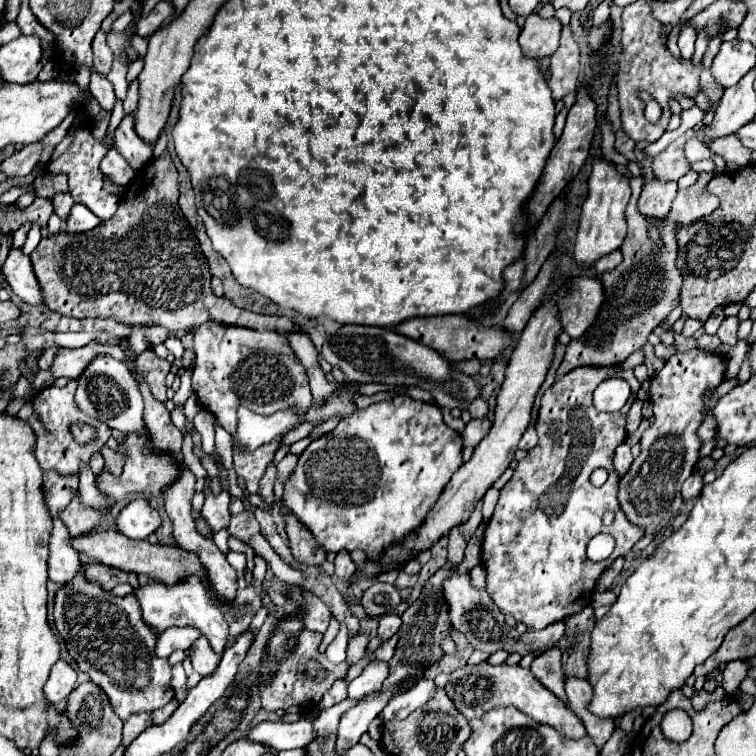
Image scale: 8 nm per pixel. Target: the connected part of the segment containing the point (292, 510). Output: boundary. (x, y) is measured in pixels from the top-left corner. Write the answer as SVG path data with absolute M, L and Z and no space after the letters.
M395 397L373 403L341 421L329 435L307 445L307 449L299 455L293 473L283 483L281 517L287 519L293 515L313 533L319 547L327 553L351 553L359 549L371 561L377 561L385 549L407 539L417 531L417 527L421 527L451 475L463 465L461 449L461 435L443 421L443 413L437 405L415 401L411 397Z

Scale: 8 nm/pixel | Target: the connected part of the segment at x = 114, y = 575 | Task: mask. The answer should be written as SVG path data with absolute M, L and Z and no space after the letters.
M85 563L85 577L89 581L101 585L101 589L105 589L105 591L111 591L117 583L129 583L133 589L139 587L135 573L117 571L117 569L105 567L101 563Z

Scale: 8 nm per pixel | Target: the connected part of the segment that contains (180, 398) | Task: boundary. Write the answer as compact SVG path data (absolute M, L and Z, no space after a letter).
M186 369L185 373L180 377L180 387L173 396L173 402L176 406L184 406L186 400L192 395L191 376L192 370Z

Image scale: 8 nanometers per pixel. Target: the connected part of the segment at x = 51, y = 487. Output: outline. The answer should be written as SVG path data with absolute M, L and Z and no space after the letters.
M45 471L45 481L43 481L43 495L47 501L49 511L53 517L69 503L71 499L71 489L79 485L79 475L61 475L57 471Z

